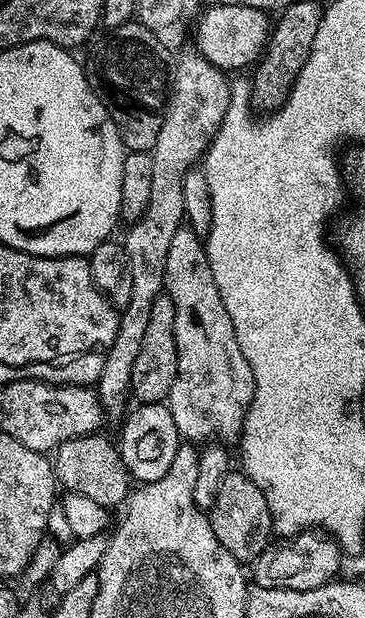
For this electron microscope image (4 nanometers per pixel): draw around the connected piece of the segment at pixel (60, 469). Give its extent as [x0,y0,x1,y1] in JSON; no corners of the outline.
[51,434,131,509]

